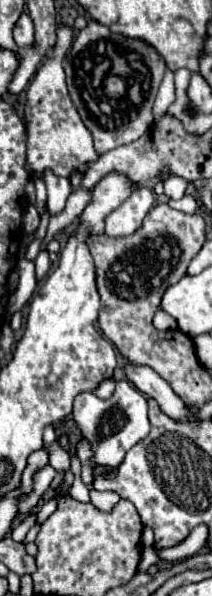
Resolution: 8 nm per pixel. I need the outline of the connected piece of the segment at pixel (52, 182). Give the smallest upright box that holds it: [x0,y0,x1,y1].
[45,173,71,215]

